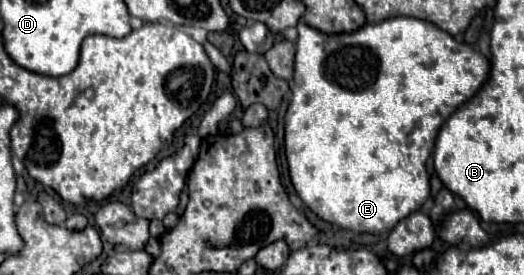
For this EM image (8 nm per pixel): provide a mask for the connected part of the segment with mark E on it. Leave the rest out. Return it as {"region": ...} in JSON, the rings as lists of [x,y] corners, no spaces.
{"region":[[[395,16],[381,22],[369,22],[359,30],[353,30],[351,34],[323,34],[321,30],[315,30],[307,26],[305,22],[297,24],[299,38],[297,38],[297,54],[295,54],[295,88],[289,102],[289,110],[285,114],[285,156],[289,162],[289,174],[291,182],[299,194],[299,198],[323,220],[337,224],[347,230],[355,232],[387,232],[393,230],[399,220],[409,216],[411,212],[419,210],[425,200],[429,198],[429,174],[427,174],[427,158],[433,150],[435,136],[441,128],[441,124],[469,98],[473,98],[487,80],[487,74],[491,70],[489,60],[475,50],[473,46],[465,42],[457,42],[451,34],[437,28],[435,24],[419,18],[409,16]]]}

